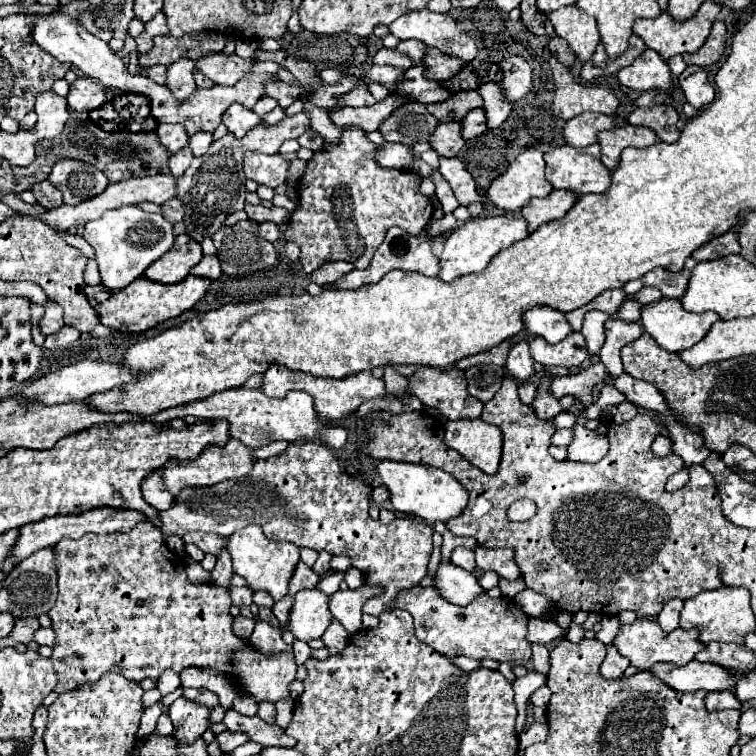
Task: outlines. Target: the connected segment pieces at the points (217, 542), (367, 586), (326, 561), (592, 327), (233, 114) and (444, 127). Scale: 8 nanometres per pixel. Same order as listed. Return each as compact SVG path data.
M188 533L184 543L194 543L204 553L212 553L214 557L218 557L220 551L226 549L228 537L222 537L218 533Z
M364 581L358 589L336 591L330 597L330 611L344 625L348 635L354 635L362 629L362 605L378 595L382 595L382 587Z
M320 551L318 553L318 561L314 563L314 571L320 575L320 577L324 577L328 571L330 571L330 559L332 559L332 555L328 555L326 551Z
M590 311L584 317L584 327L580 329L580 333L586 339L586 349L588 349L588 357L594 357L600 347L604 344L604 329L603 325L606 323L610 315L604 315L600 311Z
M234 103L234 105L230 105L230 107L226 109L226 113L224 113L224 117L222 117L222 123L228 127L228 131L230 131L234 137L242 139L252 127L260 125L262 119L260 119L254 111L246 109L246 107L240 107L238 103Z
M438 123L428 143L440 157L452 157L452 151L460 151L464 147L464 139L460 137L460 123Z

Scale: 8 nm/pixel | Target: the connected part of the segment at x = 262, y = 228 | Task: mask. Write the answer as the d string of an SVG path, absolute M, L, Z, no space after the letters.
M266 221L266 223L258 223L258 235L268 239L270 243L274 243L274 241L278 241L282 237L282 231L280 231L280 227L276 223Z

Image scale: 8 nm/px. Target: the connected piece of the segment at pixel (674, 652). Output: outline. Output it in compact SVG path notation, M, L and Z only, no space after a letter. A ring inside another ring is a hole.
M638 619L632 625L622 625L620 633L614 641L614 645L618 647L618 651L630 659L630 665L634 665L636 669L644 671L648 667L652 667L654 663L666 661L666 663L674 663L674 665L686 665L694 659L694 655L698 651L702 651L706 645L700 641L700 633L690 629L674 629L672 633L664 633L660 629L660 625L652 619Z

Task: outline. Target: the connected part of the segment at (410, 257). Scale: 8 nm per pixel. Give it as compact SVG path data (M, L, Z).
M392 227L392 229L388 229L380 249L374 253L368 269L364 269L364 271L352 269L348 275L340 277L338 281L334 281L334 283L330 283L326 287L356 289L356 287L368 285L368 283L378 283L392 269L400 269L400 271L408 271L408 273L420 273L420 275L426 275L426 277L436 277L438 275L438 259L436 259L434 251L432 251L432 243L424 241L424 239L418 239L418 237L412 237L412 235L408 237L406 233L402 233L400 227Z

